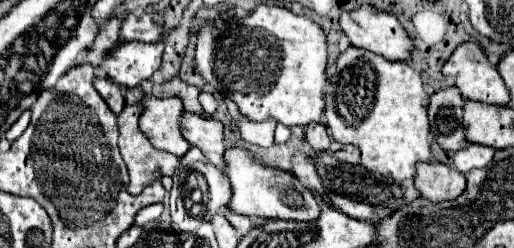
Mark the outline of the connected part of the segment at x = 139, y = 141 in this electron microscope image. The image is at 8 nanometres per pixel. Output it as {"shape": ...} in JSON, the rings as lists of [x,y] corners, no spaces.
{"shape":[[[134,103],[134,105],[126,105],[124,111],[118,115],[118,127],[120,127],[120,139],[118,139],[118,147],[122,153],[122,159],[128,167],[130,173],[130,185],[128,191],[132,195],[140,195],[144,191],[144,187],[148,187],[156,177],[162,175],[174,175],[176,167],[178,167],[178,157],[160,149],[154,149],[150,145],[150,141],[146,139],[146,135],[138,129],[138,117],[142,111],[142,103]]]}

